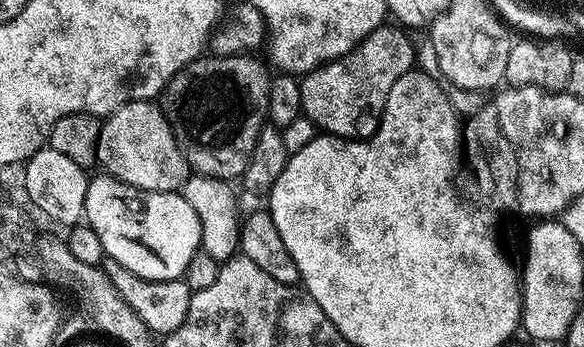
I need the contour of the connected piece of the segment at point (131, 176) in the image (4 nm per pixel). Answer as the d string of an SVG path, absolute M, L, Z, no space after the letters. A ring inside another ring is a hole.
M133 100L107 115L101 125L96 162L104 165L101 167L107 173L140 190L176 192L190 177L190 167L178 148L177 137L177 131L155 101Z

